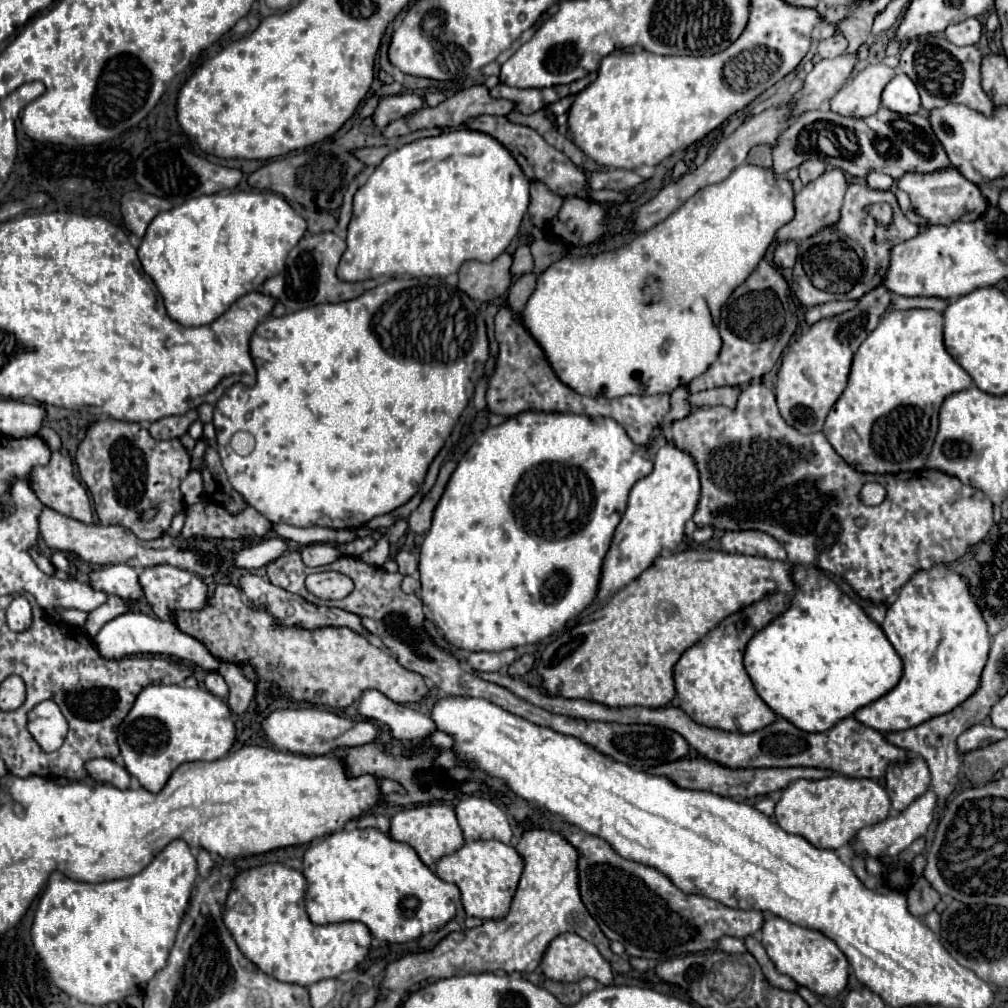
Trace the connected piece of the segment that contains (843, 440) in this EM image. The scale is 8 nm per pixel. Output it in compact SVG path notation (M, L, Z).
M890 310L856 350L848 386L832 406L824 424L824 434L842 460L856 466L858 472L886 474L924 468L938 432L940 404L946 396L972 386L970 374L944 348L942 324L942 312L936 310Z

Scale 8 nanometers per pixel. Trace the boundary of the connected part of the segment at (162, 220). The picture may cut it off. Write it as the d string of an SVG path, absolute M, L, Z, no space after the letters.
M220 192L198 196L178 208L160 212L142 238L138 258L144 272L154 280L162 294L168 314L182 326L206 326L222 316L238 298L260 290L258 286L282 272L288 252L298 244L304 232L304 218L274 192Z

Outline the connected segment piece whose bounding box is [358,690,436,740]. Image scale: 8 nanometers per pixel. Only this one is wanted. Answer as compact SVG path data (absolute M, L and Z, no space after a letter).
M366 690L358 700L358 710L364 718L386 724L394 738L422 740L434 734L434 722L428 714L396 704L378 690Z

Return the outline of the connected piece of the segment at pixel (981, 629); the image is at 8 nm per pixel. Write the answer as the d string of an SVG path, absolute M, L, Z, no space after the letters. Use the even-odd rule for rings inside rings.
M940 564L934 566L930 572L914 574L902 586L898 600L888 606L882 630L902 658L904 674L894 690L854 714L854 718L864 726L870 726L882 734L914 728L914 724L922 724L922 720L930 720L954 710L958 704L962 704L962 700L966 700L966 696L974 694L974 688L978 688L978 680L982 668L986 666L986 656L990 650L990 636L986 632L986 624L978 606L972 602L968 584L962 580L960 574L954 574L950 566Z

